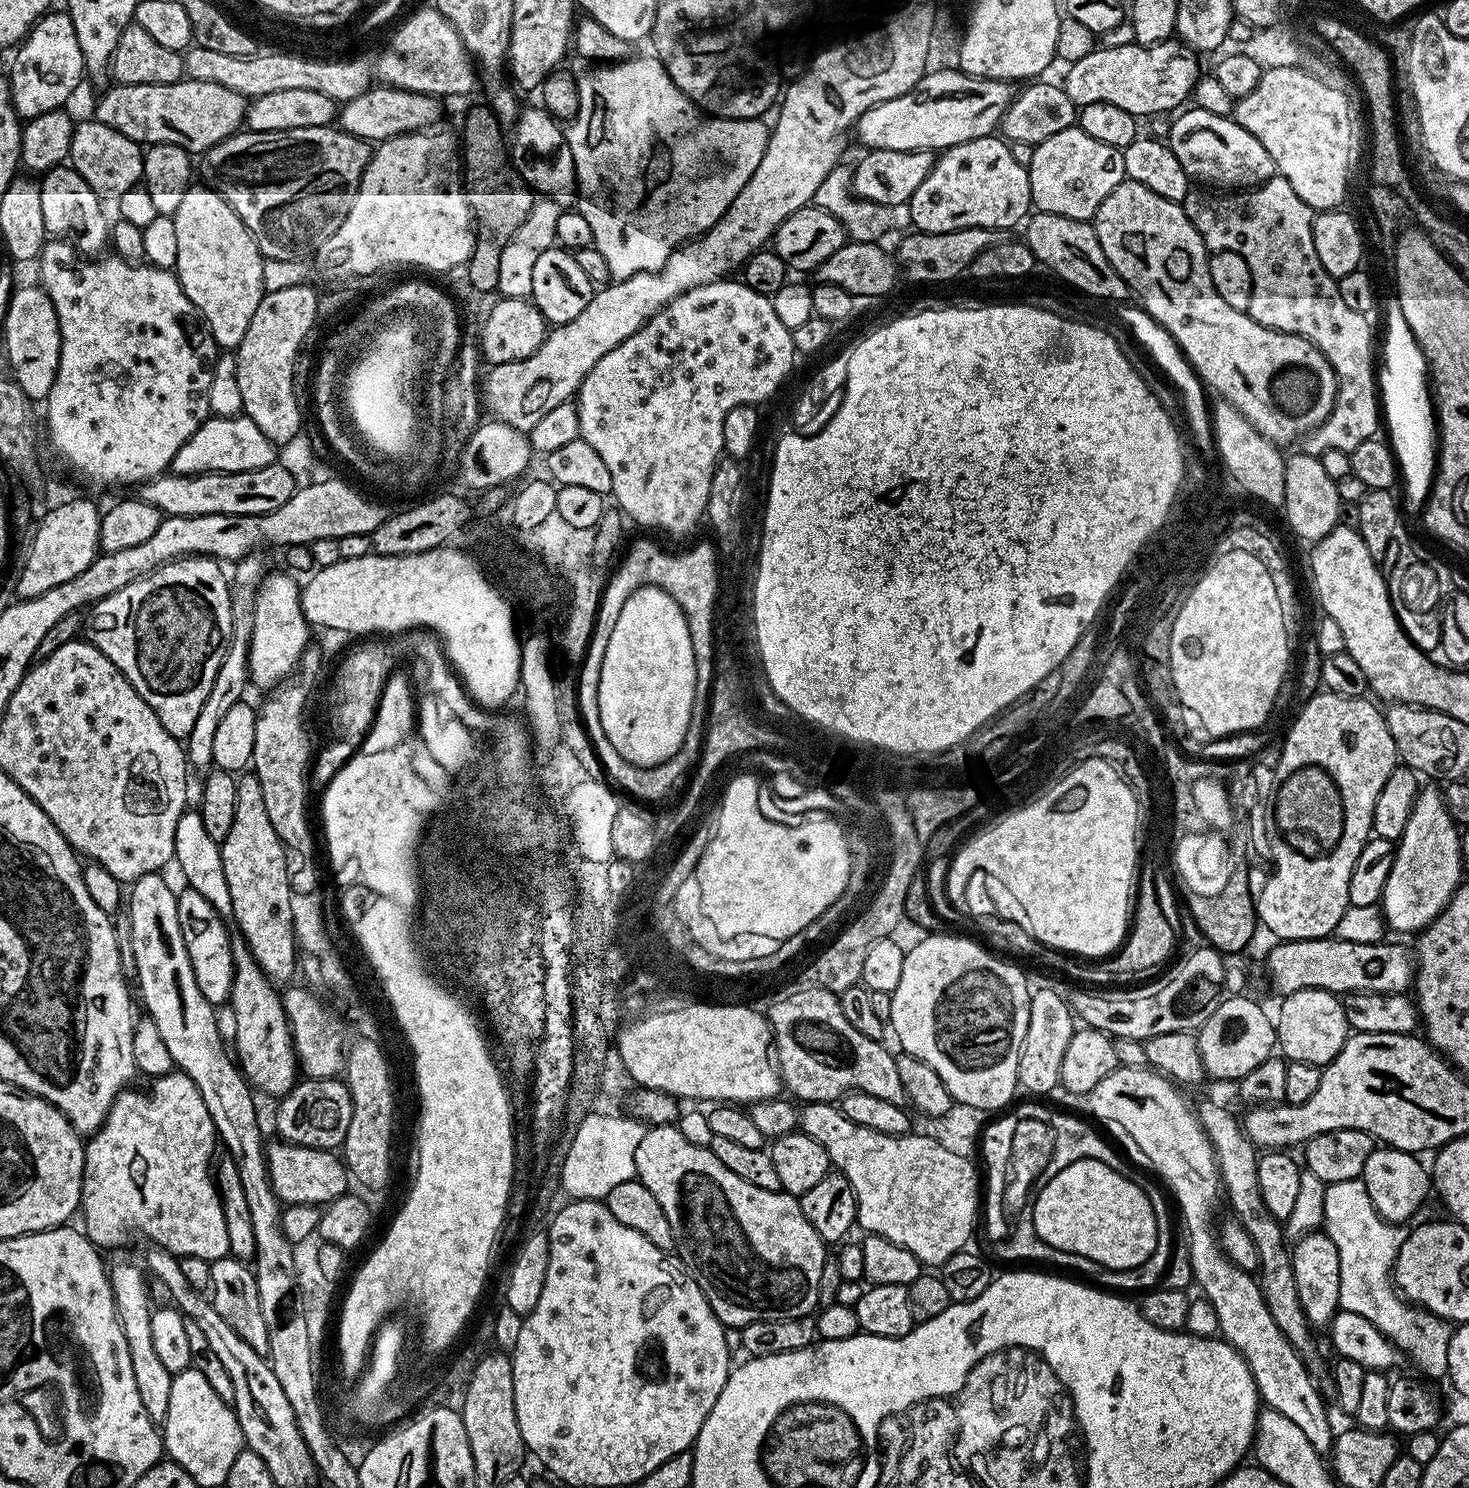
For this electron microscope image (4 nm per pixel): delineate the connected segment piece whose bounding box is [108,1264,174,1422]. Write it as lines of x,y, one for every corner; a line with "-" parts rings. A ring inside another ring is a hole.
136,1264
111,1265
108,1280
112,1284
122,1334
126,1334
130,1367
134,1370
134,1382
138,1386
138,1395
142,1398
142,1406
146,1406
146,1414
150,1414
152,1420
163,1422
166,1418
166,1410
170,1410
170,1390
174,1374
166,1370
166,1366
159,1361
158,1354
154,1350
154,1341
150,1335
150,1322
154,1308
151,1298
148,1297
148,1284
144,1281
145,1269
141,1265
140,1268

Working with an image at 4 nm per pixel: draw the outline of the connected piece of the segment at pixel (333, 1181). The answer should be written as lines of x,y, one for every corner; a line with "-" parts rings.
277,1139
266,1148
268,1178
276,1196
285,1205
314,1204
323,1206
349,1191
350,1173
341,1157
327,1148
307,1148

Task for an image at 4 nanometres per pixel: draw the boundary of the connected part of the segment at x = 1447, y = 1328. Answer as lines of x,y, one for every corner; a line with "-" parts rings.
1363,1179
1334,1182
1325,1187
1322,1228
1338,1246
1340,1308
1362,1314
1395,1346
1397,1353
1405,1352
1426,1375
1447,1377
1453,1325
1405,1300
1394,1287
1390,1269
1396,1264
1396,1255
1409,1229
1382,1219
1374,1210
1374,1202
1370,1202

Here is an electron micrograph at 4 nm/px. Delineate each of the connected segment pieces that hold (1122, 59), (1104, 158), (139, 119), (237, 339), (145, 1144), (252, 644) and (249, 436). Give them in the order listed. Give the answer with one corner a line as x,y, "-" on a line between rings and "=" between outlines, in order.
1179,38
1152,45
1135,42
1113,48
1098,46
1086,54
1082,62
1067,65
1068,73
1062,79
1062,86
1078,106
1090,102
1110,102
1110,106
1118,106
1137,118
1156,118
1168,114
1164,112
1175,113
1189,103
1192,91
1202,79
1199,59
1201,57
1196,49
=
1078,126
1050,134
1050,138
1035,147
1034,158
1027,169
1032,203
1039,211
1091,221
1098,206
1102,206
1102,202
1106,202
1109,194
1126,178
1123,151
1090,138
1090,134
=
185,78
173,84
130,86
113,83
111,87
112,89
96,104
95,120
99,124
105,124
118,130
126,138
130,138
141,146
169,144
170,146
182,146
190,154
203,154
218,142
222,142
227,136
235,136
241,131
246,120
245,96
234,90
226,90
226,86
218,86
218,82
198,82
=
189,186
186,194
182,194
182,202
171,217
174,230
178,233
178,262
174,271
186,298
194,302
197,312
216,339
217,345
221,349
235,350
242,342
242,334
246,334
246,326
250,326
250,318
254,318
254,310
258,310
258,302
265,293
262,282
262,266
265,259
258,250
250,230
225,202
223,196
211,186
196,187
=
173,1070
165,1076
155,1077
151,1081
152,1089
148,1092
148,1100
140,1092
125,1090
116,1097
115,1102
110,1106
106,1114
104,1124
97,1132
91,1133
90,1139
84,1145
84,1181
80,1191
79,1211
84,1212
83,1231
89,1240
101,1250
107,1248
120,1248
123,1244
128,1244
136,1235
145,1236
149,1245
157,1248
165,1248
167,1252
172,1253
177,1258
193,1256
202,1258
206,1261
222,1260
229,1255
228,1239
226,1238
226,1218
222,1214
220,1205
220,1194
216,1190
214,1179
212,1155
218,1152
218,1137
216,1127
210,1118
210,1110
206,1110
206,1102
202,1102
202,1094
198,1094
198,1086
184,1072
=
269,571
265,575
256,590
256,601
252,607
252,637
248,643
248,675
255,687
257,684
260,688
268,688
267,690
275,689
285,683
297,671
305,652
310,648
308,644
310,625
300,605
301,585
299,583
296,585
295,575
284,572
=
237,414
237,416
215,416
213,415
205,420
200,425
199,430
185,442
182,450
178,450
178,454
174,454
171,471
175,475
199,476
202,472
241,472
242,470
258,470
262,466
270,466
277,463
277,445
272,444
270,438
266,438
266,434
262,434
262,430
258,430
258,426
254,426
254,422
249,416
243,414

